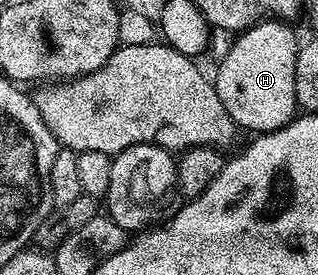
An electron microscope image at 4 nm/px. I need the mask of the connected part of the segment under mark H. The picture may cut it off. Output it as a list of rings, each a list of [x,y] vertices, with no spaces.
[[[285,20],[254,22],[234,37],[230,51],[216,63],[215,85],[223,108],[242,131],[277,130],[292,122],[299,107],[295,96],[295,60],[299,38]]]

